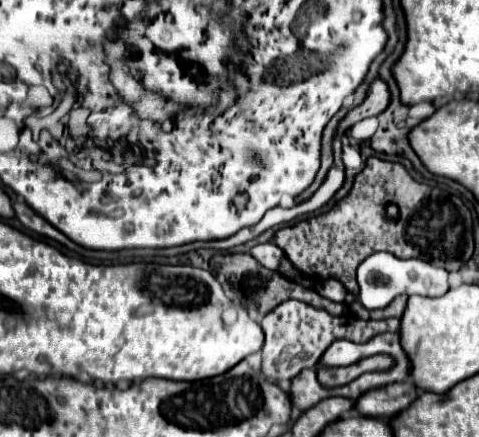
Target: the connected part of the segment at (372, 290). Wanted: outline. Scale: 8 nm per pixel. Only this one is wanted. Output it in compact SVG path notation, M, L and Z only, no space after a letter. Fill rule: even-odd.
M375 252L365 258L357 268L359 294L347 294L345 304L359 302L367 310L379 310L389 306L397 296L441 296L449 290L449 272L445 268L437 268L425 260L401 260L389 252Z

